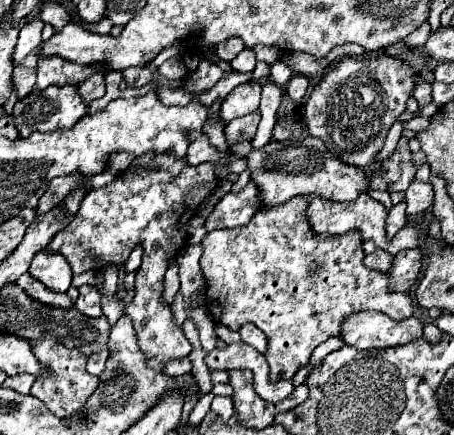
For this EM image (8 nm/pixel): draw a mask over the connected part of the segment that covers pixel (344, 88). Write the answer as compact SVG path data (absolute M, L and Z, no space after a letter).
M340 58L306 100L308 132L320 138L342 162L368 168L374 162L374 154L382 148L390 126L406 110L414 86L414 68L402 58Z

